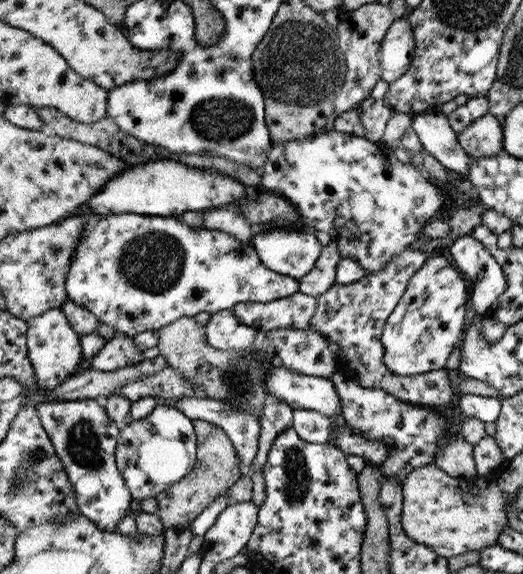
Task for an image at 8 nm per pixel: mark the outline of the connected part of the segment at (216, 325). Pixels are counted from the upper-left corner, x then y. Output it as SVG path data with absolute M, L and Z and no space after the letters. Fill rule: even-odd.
M231 309L209 316L204 327L207 345L223 351L253 351L256 331L237 320Z

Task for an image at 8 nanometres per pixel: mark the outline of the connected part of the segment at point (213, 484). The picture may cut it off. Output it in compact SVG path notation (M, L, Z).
M191 420L191 422L196 438L195 464L182 480L171 483L171 486L157 493L154 498L157 502L156 515L165 529L187 528L195 515L199 515L219 493L225 493L225 490L229 490L229 486L243 475L237 468L239 456L235 454L233 444L223 429L205 420Z

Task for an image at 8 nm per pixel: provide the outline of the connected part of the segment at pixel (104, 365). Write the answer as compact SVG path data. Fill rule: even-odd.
M115 332L113 338L104 341L103 346L93 357L82 362L80 370L87 368L101 372L115 372L119 368L133 366L143 359L142 352L132 346L132 338L125 334Z

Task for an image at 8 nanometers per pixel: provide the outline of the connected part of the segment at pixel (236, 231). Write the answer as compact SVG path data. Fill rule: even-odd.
M211 208L202 211L203 221L201 226L207 230L220 230L231 234L235 240L246 242L250 240L251 228L238 214L226 209Z

